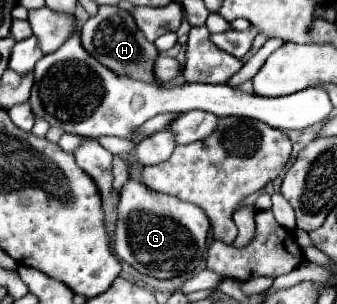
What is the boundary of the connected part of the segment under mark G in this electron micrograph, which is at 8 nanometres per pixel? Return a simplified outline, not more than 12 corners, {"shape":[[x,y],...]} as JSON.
{"shape":[[130,179],[114,253],[172,279],[204,259],[200,207]]}

